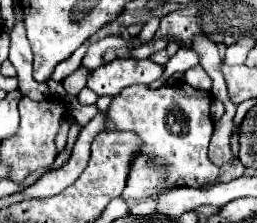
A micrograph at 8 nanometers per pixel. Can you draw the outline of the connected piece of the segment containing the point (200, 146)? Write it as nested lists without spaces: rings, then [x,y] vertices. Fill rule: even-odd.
[[[188,83],[158,89],[130,85],[112,99],[106,109],[104,131],[132,131],[142,141],[140,153],[130,161],[126,189],[120,195],[124,201],[144,201],[180,185],[198,189],[218,179],[218,167],[208,159],[208,143],[214,131],[210,117],[212,99],[210,92],[194,89]]]

